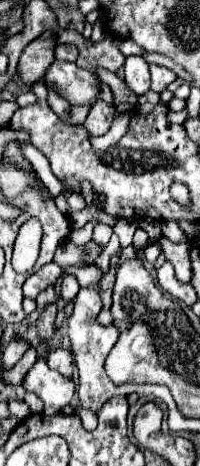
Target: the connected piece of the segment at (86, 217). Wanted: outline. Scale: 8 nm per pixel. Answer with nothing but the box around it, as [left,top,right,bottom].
[69,206,116,231]

